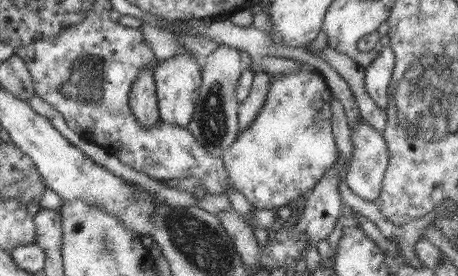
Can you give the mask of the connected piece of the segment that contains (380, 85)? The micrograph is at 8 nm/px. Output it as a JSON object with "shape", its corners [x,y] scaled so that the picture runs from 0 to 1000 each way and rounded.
{"shape":[[[845,167],[845,174],[836,170],[810,236],[795,250],[799,337],[832,395],[843,395],[849,377],[847,322],[860,236],[862,196]]]}

